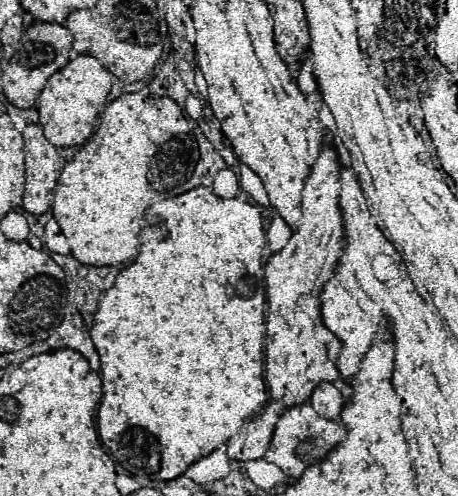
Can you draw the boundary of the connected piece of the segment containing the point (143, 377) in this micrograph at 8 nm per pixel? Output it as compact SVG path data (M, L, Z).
M196 186L180 196L168 198L160 204L152 204L144 212L144 222L140 228L139 254L134 261L116 274L112 288L108 288L100 310L96 312L90 338L96 346L102 364L102 388L104 398L97 408L98 434L112 456L112 460L122 468L124 474L132 478L150 478L150 480L172 480L184 474L184 470L204 456L210 450L216 450L224 440L228 440L234 432L239 431L245 420L254 410L265 405L267 393L263 378L264 368L260 350L264 347L266 288L260 274L260 256L264 250L262 238L262 216L260 212L242 202L242 200L222 200L210 194L204 186Z

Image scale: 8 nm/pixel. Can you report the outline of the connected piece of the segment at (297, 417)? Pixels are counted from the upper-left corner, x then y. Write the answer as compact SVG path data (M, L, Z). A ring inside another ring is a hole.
M308 402L298 406L290 406L276 422L272 438L268 442L264 460L278 466L286 476L300 478L302 472L314 464L320 464L328 458L328 454L346 438L348 428L342 422L328 422L320 418Z

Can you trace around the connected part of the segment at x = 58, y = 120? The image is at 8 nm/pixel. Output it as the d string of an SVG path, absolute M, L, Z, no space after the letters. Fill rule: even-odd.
M78 54L72 58L66 68L58 70L48 80L44 92L40 94L40 128L44 130L46 140L56 148L84 144L96 130L102 104L110 90L110 74L98 58L90 54Z

